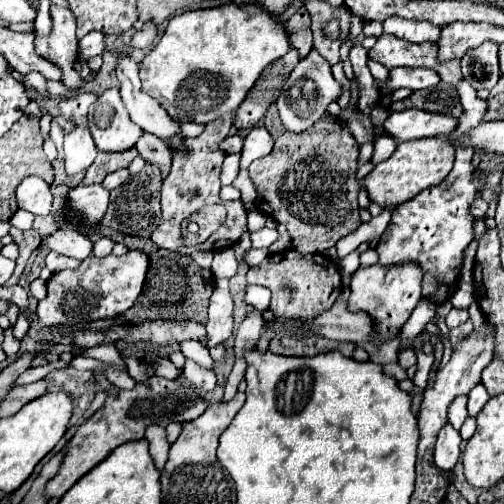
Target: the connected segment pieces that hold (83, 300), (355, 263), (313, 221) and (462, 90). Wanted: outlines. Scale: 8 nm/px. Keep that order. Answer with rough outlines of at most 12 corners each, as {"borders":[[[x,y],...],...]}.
{"borders":[[[90,256],[50,278],[46,326],[122,316],[148,256]],[[356,250],[340,263],[342,275],[351,275],[360,267]],[[324,114],[250,164],[256,208],[322,254],[362,224],[360,146]],[[466,80],[458,88],[464,114],[456,132],[460,136],[478,126],[486,102],[476,98],[474,88]]]}

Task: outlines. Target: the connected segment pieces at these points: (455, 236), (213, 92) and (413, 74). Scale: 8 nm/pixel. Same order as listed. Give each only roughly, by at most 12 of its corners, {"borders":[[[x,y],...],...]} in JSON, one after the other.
{"borders":[[[474,150],[392,212],[380,266],[416,262],[422,296],[454,294],[474,240]],[[258,4],[176,14],[140,62],[178,122],[236,112],[290,46]],[[430,68],[390,70],[388,88],[432,88],[440,76]]]}

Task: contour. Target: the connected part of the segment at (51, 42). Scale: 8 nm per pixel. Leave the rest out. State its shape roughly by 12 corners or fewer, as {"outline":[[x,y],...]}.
{"outline":[[52,4],[52,30],[36,36],[42,58],[58,64],[66,86],[78,86],[76,18]]}

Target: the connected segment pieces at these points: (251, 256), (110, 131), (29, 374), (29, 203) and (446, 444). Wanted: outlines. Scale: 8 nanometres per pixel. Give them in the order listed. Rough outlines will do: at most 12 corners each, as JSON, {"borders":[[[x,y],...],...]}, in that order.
{"borders":[[[251,248],[244,259],[249,267],[257,266],[269,256],[266,249]],[[118,88],[90,106],[100,152],[130,150],[142,136]],[[56,360],[45,366],[30,367],[15,382],[26,385],[45,378],[53,369],[69,366]],[[28,176],[16,186],[16,204],[34,216],[52,208],[50,184]],[[450,424],[438,432],[434,462],[454,468],[460,458],[460,434]]]}

